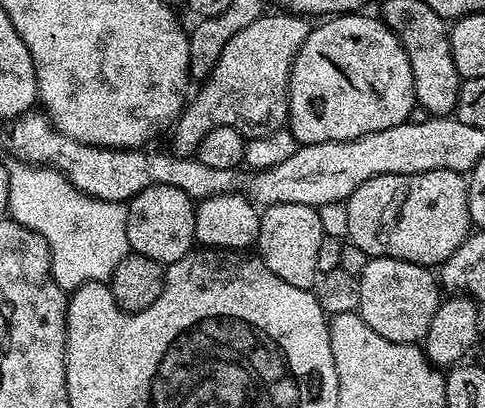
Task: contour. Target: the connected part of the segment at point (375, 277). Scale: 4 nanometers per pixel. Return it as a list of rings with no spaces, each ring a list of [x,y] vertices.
[[[368,258],[365,268],[359,273],[361,284],[361,304],[357,313],[363,318],[377,336],[385,336],[385,340],[394,342],[422,343],[429,332],[429,324],[433,324],[433,312],[437,312],[441,301],[441,286],[430,269],[426,266],[418,266],[409,260],[397,260],[396,258]]]

